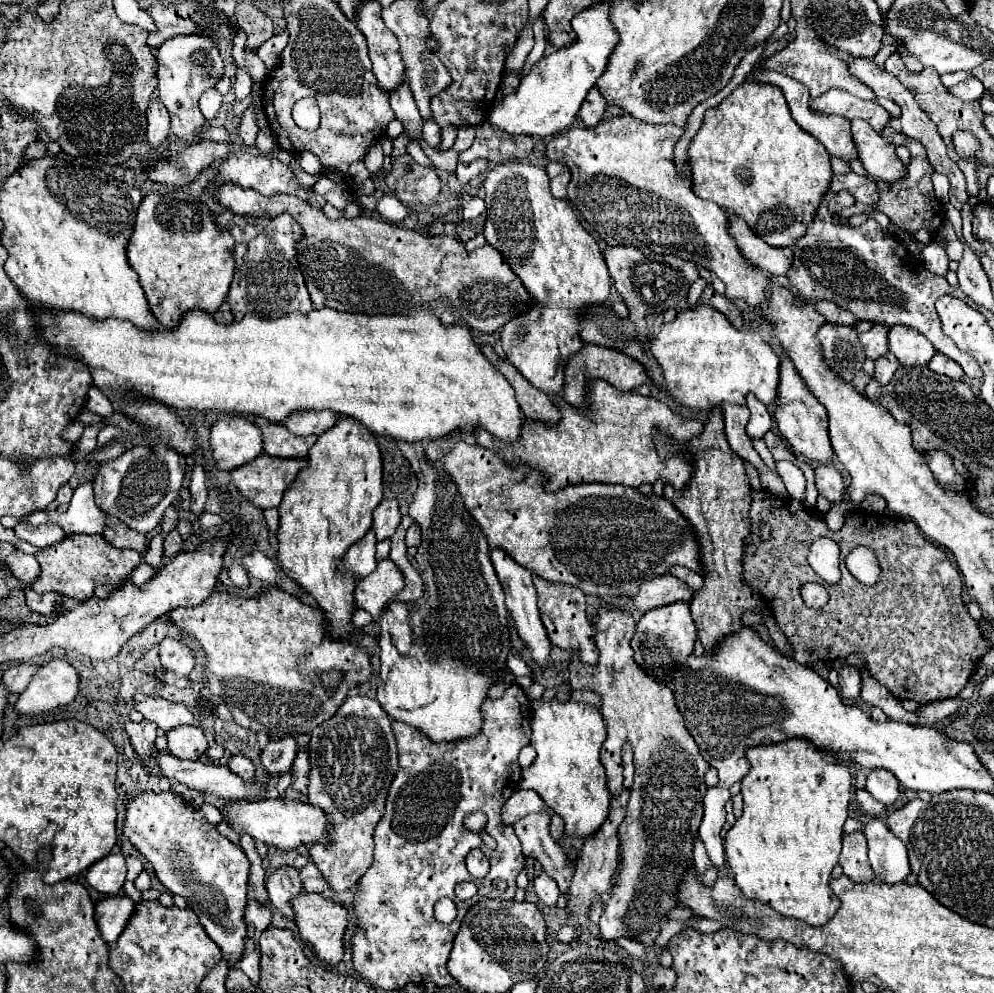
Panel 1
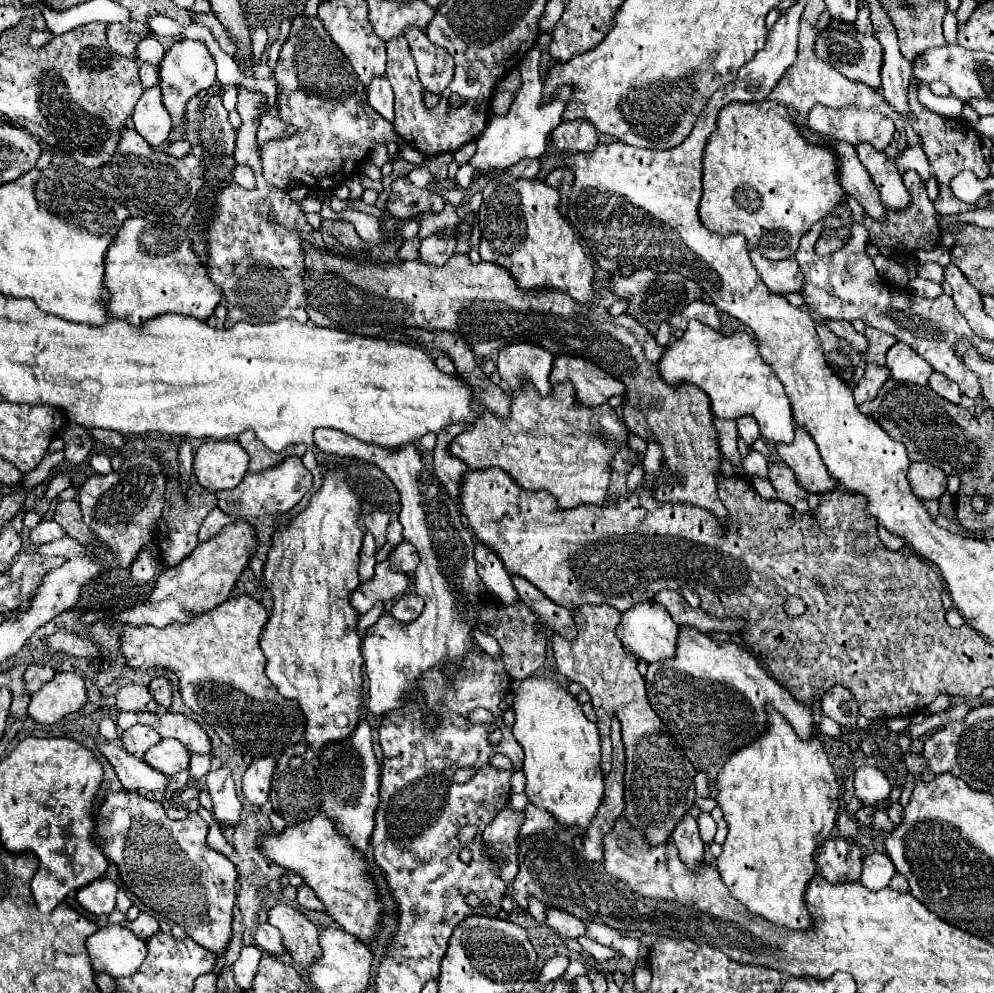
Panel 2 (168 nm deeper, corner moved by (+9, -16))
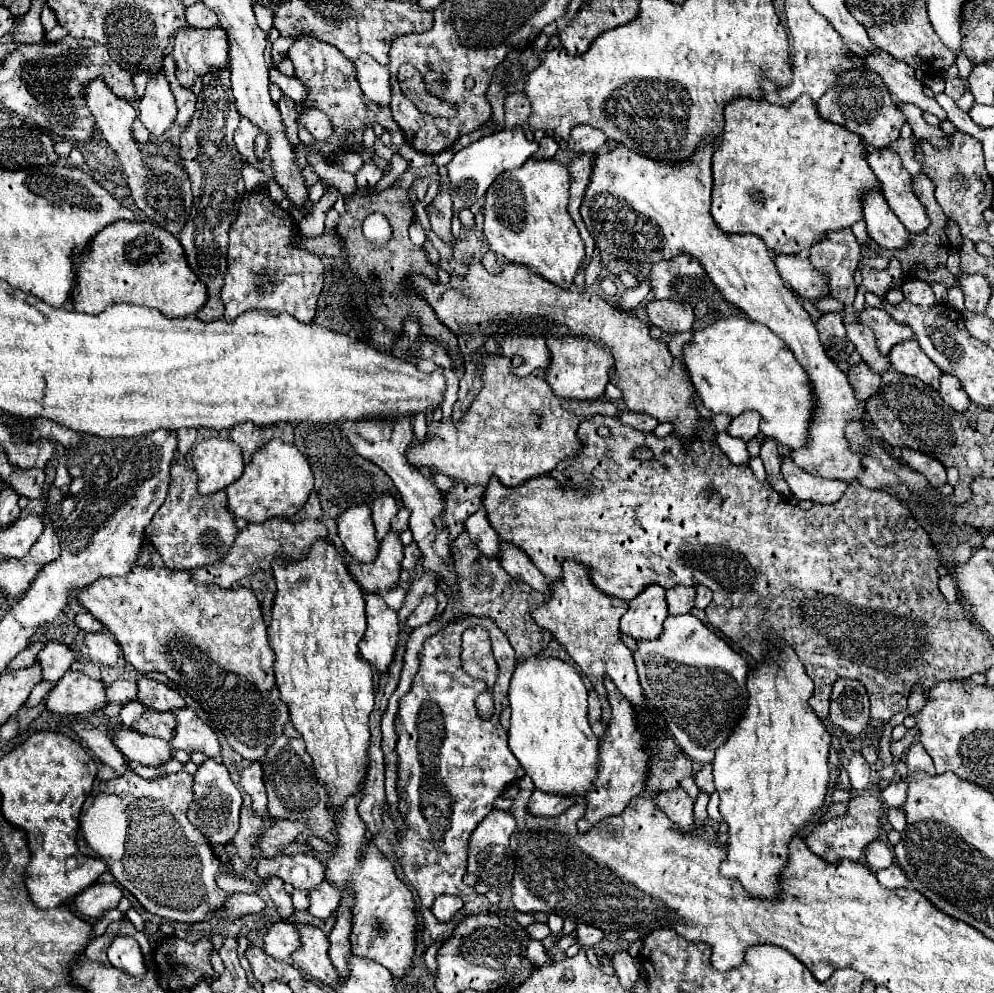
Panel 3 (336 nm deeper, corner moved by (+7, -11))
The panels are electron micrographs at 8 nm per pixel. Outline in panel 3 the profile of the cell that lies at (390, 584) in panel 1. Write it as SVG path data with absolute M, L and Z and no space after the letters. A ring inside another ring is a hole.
M390 531L380 541L380 553L376 561L368 565L350 563L348 571L352 573L362 593L382 593L398 585L402 557L404 557L404 547L398 539L398 533Z

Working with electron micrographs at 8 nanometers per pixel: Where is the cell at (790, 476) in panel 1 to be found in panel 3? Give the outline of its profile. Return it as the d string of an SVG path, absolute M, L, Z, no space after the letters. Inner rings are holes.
M718 433L716 435L716 443L718 447L724 451L724 455L736 463L736 465L746 465L750 461L750 453L746 449L746 441L730 437L728 433Z

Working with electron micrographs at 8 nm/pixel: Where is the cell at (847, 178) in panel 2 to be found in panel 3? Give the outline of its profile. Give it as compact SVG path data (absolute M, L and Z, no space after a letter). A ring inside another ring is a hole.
M868 189L862 193L864 221L868 225L868 235L886 249L900 249L908 243L908 231L900 219L888 207L880 189Z

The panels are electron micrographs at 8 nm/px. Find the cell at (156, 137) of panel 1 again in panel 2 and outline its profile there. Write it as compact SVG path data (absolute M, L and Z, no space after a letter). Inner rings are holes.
M152 86L142 94L142 98L138 100L132 112L132 122L134 122L136 132L150 146L160 148L166 142L172 128L172 118L162 104L160 86Z

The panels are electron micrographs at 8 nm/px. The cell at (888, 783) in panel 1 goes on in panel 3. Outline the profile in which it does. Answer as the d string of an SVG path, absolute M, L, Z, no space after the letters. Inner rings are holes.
M854 753L854 757L850 759L848 775L850 775L852 789L864 789L870 783L870 765L860 753Z

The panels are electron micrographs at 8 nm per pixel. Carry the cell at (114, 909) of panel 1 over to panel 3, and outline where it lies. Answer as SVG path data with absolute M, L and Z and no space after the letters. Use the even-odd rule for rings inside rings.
M114 937L108 947L108 959L116 969L128 975L140 975L146 969L140 945L134 937Z

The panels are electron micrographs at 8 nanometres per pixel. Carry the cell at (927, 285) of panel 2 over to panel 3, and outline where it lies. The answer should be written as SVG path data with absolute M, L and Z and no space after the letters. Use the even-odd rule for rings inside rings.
M908 279L904 285L902 285L902 291L904 291L904 297L914 303L914 305L934 305L936 303L936 297L930 289L928 283L922 283L918 279Z

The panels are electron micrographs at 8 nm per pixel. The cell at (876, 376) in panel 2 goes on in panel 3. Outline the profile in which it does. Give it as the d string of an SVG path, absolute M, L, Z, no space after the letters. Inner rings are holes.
M858 363L854 367L850 367L848 371L848 381L856 393L856 399L866 401L868 397L872 397L878 387L880 387L880 373L874 373L866 363Z

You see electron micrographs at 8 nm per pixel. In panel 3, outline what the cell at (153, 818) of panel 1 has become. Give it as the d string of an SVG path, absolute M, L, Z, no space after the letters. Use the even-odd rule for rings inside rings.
M126 771L122 777L106 783L104 791L90 799L80 815L82 839L94 851L96 857L104 859L122 887L126 887L138 903L164 919L182 923L200 923L210 917L226 903L226 893L216 885L216 877L230 873L232 865L222 863L204 835L188 821L188 805L192 803L192 775L186 771L166 775L158 781L146 781L134 771Z

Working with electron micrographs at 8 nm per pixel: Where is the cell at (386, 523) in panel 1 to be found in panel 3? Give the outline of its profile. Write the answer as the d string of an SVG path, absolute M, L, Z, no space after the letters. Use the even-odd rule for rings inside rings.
M384 495L372 503L372 521L374 521L378 541L382 541L384 535L390 531L390 519L396 513L398 513L398 505L390 495Z

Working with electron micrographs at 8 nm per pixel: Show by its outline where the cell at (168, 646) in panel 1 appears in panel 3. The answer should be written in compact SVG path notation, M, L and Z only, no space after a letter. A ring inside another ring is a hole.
M142 677L138 681L138 701L156 711L172 711L186 705L176 689L148 677Z

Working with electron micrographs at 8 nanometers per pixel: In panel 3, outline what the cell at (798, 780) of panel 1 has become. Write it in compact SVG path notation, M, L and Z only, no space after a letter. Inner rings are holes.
M780 645L778 653L762 663L748 675L748 707L732 731L730 739L716 749L714 765L714 785L720 795L720 813L728 823L728 857L720 865L724 877L736 879L742 887L758 899L778 901L782 891L782 873L788 865L788 843L794 839L802 825L814 819L814 813L824 807L830 769L828 769L828 749L830 733L826 725L810 709L808 699L814 691L812 679L806 675L802 661L790 645Z

